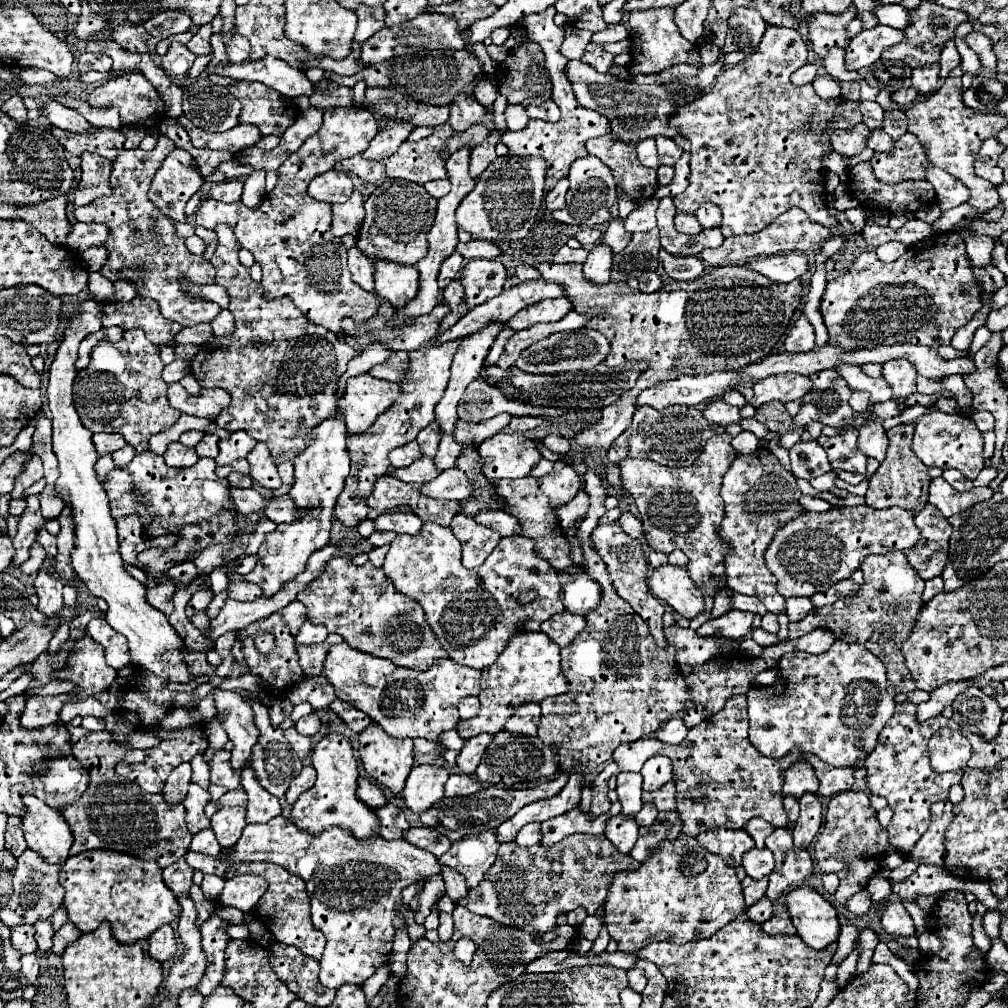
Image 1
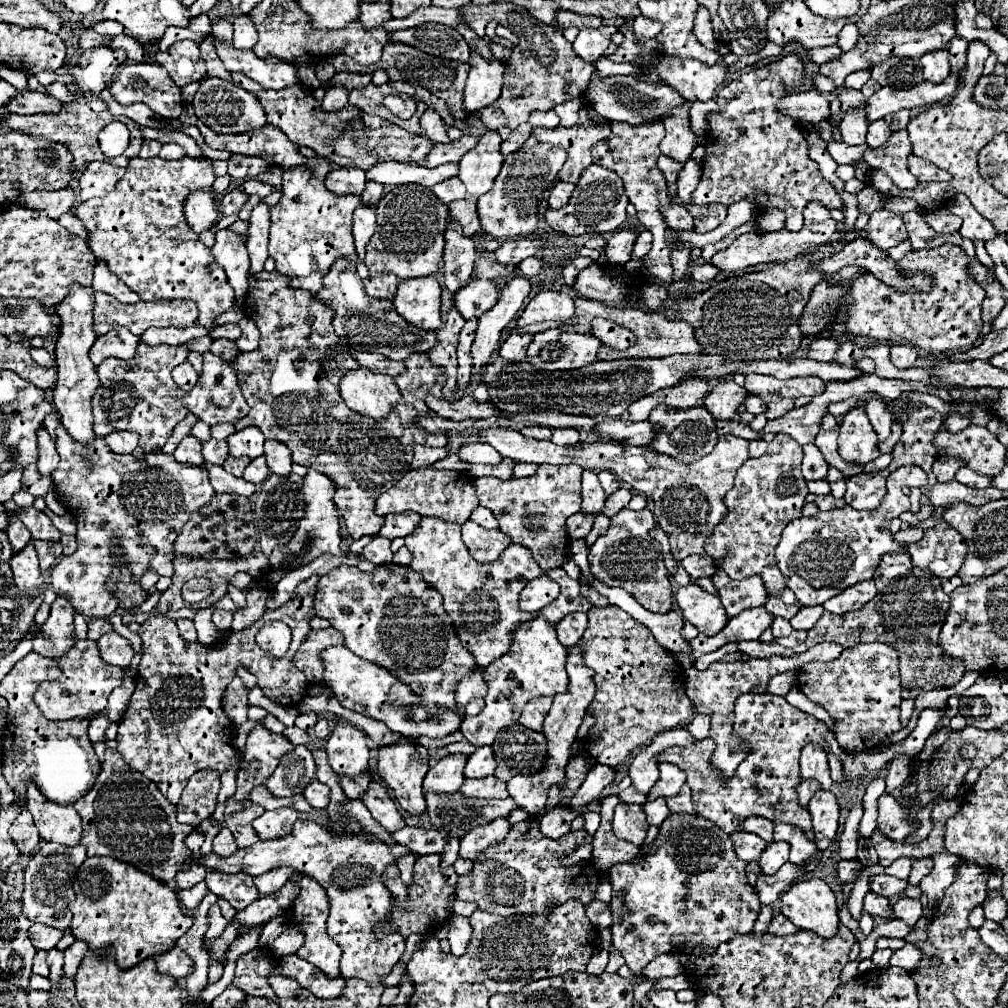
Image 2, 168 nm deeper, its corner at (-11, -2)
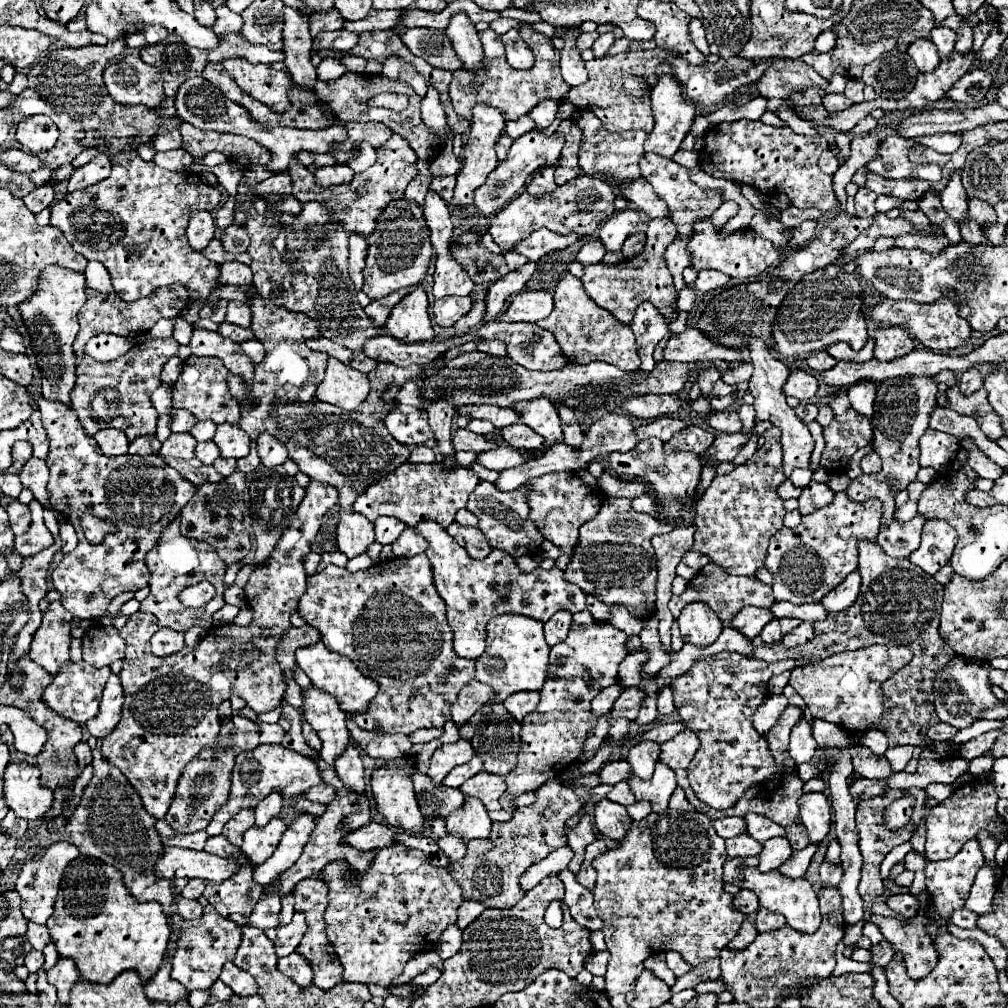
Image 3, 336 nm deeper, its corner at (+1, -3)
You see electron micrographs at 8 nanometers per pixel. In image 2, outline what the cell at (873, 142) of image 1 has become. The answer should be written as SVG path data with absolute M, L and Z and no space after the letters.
M877 119L877 121L873 121L873 123L869 125L869 131L867 131L867 145L869 145L869 147L883 145L889 137L891 137L889 125L887 125L883 119Z

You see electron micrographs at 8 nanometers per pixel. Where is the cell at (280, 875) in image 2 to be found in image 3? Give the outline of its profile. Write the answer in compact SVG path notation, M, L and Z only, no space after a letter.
M311 814L297 816L297 820L283 834L273 856L253 870L253 880L261 886L267 886L271 880L279 878L285 870L289 870L289 866L293 866L293 862L301 856L301 850L309 840L311 830L313 830L313 816Z

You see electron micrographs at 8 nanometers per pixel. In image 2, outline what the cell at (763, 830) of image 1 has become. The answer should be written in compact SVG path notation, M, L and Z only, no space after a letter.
M747 817L745 821L741 821L739 829L741 831L747 831L747 833L755 833L761 839L765 839L767 843L773 843L773 823L769 819L763 819L763 817Z

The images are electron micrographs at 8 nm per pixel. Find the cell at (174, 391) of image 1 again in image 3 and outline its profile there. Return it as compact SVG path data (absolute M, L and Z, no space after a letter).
M191 356L185 360L181 376L173 386L173 408L191 410L197 420L213 420L215 424L237 424L241 418L239 402L227 390L227 370L217 358Z

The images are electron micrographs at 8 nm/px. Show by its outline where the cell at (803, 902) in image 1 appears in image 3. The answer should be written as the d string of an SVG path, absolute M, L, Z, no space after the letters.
M755 856L755 858L727 858L727 862L725 862L725 882L737 884L739 888L753 890L763 908L783 914L787 924L793 926L799 932L815 932L821 926L817 894L805 878L791 880L791 878L781 876L779 870L771 870L771 872L763 874L763 872L757 870L757 856Z

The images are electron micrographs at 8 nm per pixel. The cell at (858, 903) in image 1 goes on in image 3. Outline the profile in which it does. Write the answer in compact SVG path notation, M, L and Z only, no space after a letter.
M871 916L871 922L879 926L885 940L893 944L893 950L903 954L909 978L925 978L935 968L937 952L923 926L905 926L899 918L885 916Z

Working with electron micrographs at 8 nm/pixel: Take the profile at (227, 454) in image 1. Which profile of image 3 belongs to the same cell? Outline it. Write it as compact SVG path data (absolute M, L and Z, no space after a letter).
M219 424L213 442L219 446L221 458L243 458L251 448L251 438L233 424Z

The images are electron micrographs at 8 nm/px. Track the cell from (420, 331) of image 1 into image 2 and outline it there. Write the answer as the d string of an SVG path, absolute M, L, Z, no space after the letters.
M337 257L329 273L323 279L323 289L315 295L317 301L325 303L333 311L333 329L339 337L345 337L347 343L357 351L375 351L389 359L403 361L411 353L427 353L435 347L435 333L423 331L409 325L395 309L391 301L377 301L365 293L363 281L355 271L355 263Z

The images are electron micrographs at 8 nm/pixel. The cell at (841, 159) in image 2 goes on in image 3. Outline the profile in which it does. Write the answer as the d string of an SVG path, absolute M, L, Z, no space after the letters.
M786 104L781 105L776 113L795 133L811 138L819 136L811 122L798 118Z

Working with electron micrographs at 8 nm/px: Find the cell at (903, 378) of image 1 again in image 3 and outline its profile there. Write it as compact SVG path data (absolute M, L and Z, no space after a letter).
M879 328L875 330L875 358L881 362L897 360L915 348L911 334L903 328Z

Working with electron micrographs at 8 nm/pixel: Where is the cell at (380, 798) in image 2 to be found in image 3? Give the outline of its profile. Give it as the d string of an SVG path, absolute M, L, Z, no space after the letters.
M349 744L347 752L341 758L337 758L335 770L345 788L349 788L359 796L365 796L365 776L363 776L365 770L361 764L361 756L353 744Z

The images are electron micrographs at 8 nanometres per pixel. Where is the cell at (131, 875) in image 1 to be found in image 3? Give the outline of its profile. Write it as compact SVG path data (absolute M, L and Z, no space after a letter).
M77 856L63 872L59 896L53 908L55 908L53 916L47 920L53 944L59 956L75 960L81 978L87 982L109 984L117 974L125 970L139 972L139 976L147 982L155 974L165 956L165 948L171 938L171 928L169 928L169 918L165 918L163 914L163 906L159 902L137 902L129 894L129 888L125 886L119 870L101 860Z

